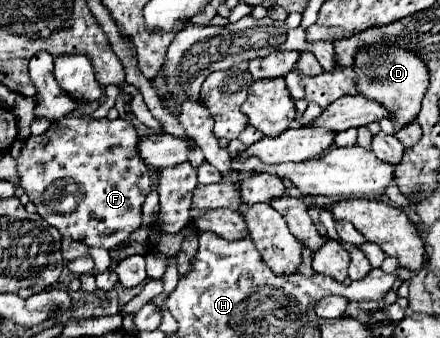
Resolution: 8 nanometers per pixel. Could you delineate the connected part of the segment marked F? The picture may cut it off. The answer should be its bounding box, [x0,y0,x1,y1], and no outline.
[16,118,150,248]

